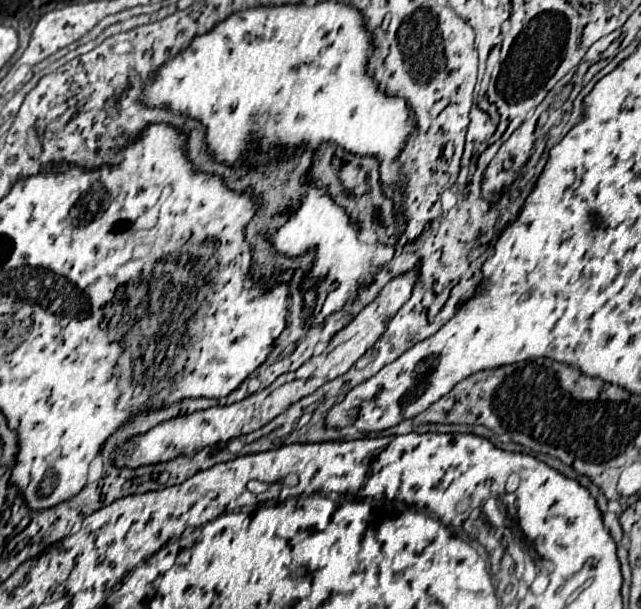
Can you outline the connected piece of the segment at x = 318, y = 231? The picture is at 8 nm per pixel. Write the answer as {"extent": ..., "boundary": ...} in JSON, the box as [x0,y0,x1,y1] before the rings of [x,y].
{"extent":[272,182,394,324],"boundary":[[[308,182],[306,190],[308,190],[306,200],[302,202],[302,206],[294,214],[294,218],[290,222],[286,222],[284,228],[280,228],[274,234],[272,242],[274,242],[274,248],[278,252],[282,252],[290,258],[306,252],[308,248],[318,248],[318,260],[314,262],[312,274],[314,276],[324,276],[328,272],[328,274],[332,274],[334,280],[340,282],[338,290],[328,294],[320,314],[312,318],[312,324],[316,324],[316,322],[322,322],[324,316],[332,314],[334,310],[342,308],[348,300],[352,300],[356,296],[358,284],[368,282],[372,278],[372,274],[394,256],[394,250],[386,248],[386,246],[378,246],[378,244],[376,246],[360,244],[358,238],[356,238],[354,228],[348,222],[348,216],[344,214],[344,210],[340,206],[334,206],[334,202],[314,182]]]}

